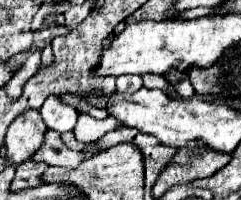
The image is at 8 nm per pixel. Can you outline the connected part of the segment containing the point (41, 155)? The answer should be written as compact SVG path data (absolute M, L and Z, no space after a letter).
M47 130L45 132L43 146L39 148L37 154L33 154L33 160L47 162L49 166L65 166L65 168L77 168L83 158L85 158L85 154L69 150L61 142L59 132L55 132L55 130Z

